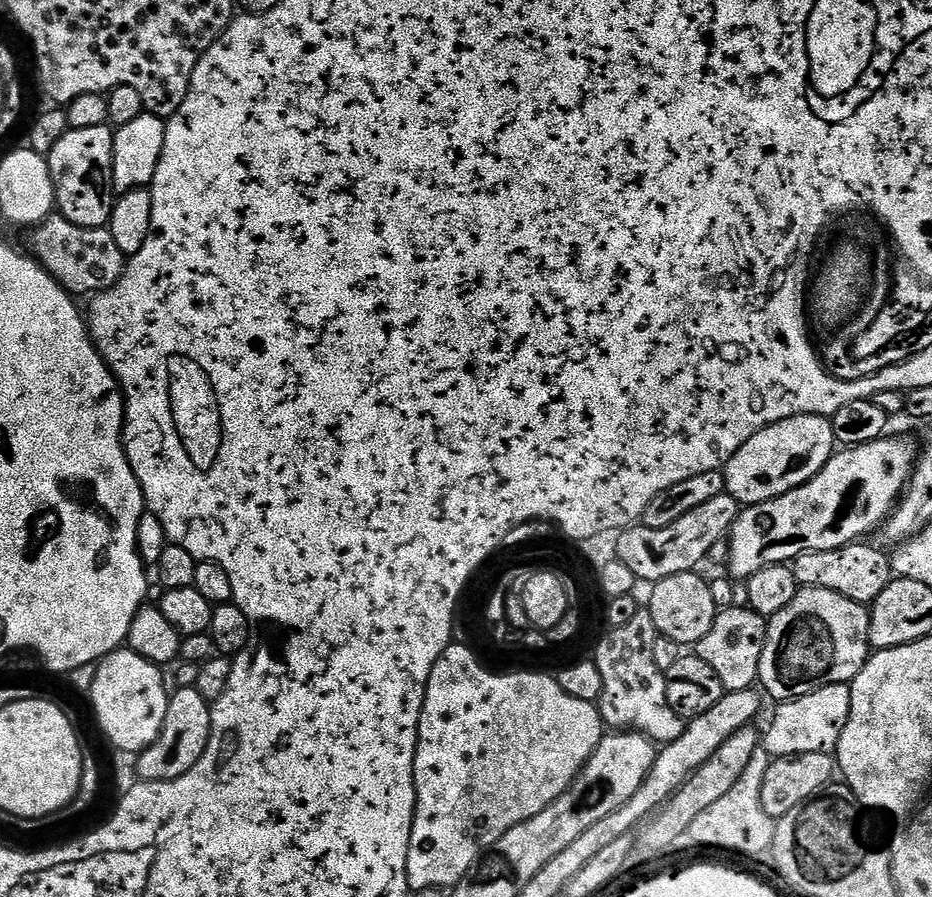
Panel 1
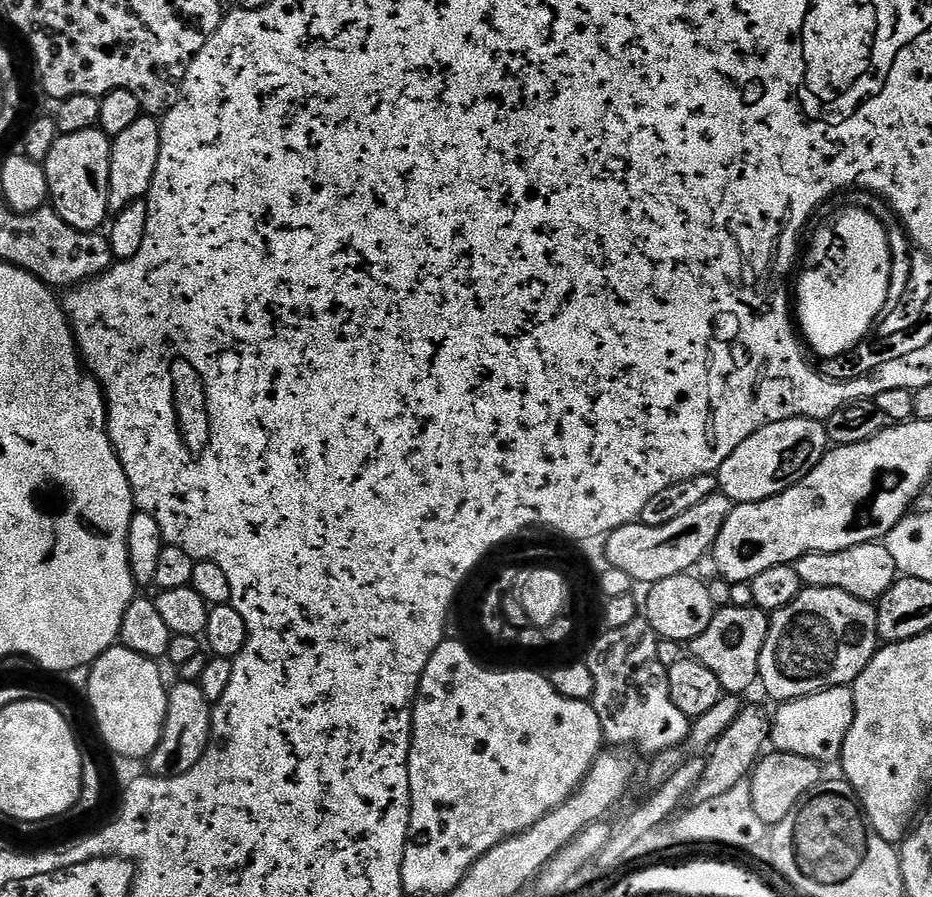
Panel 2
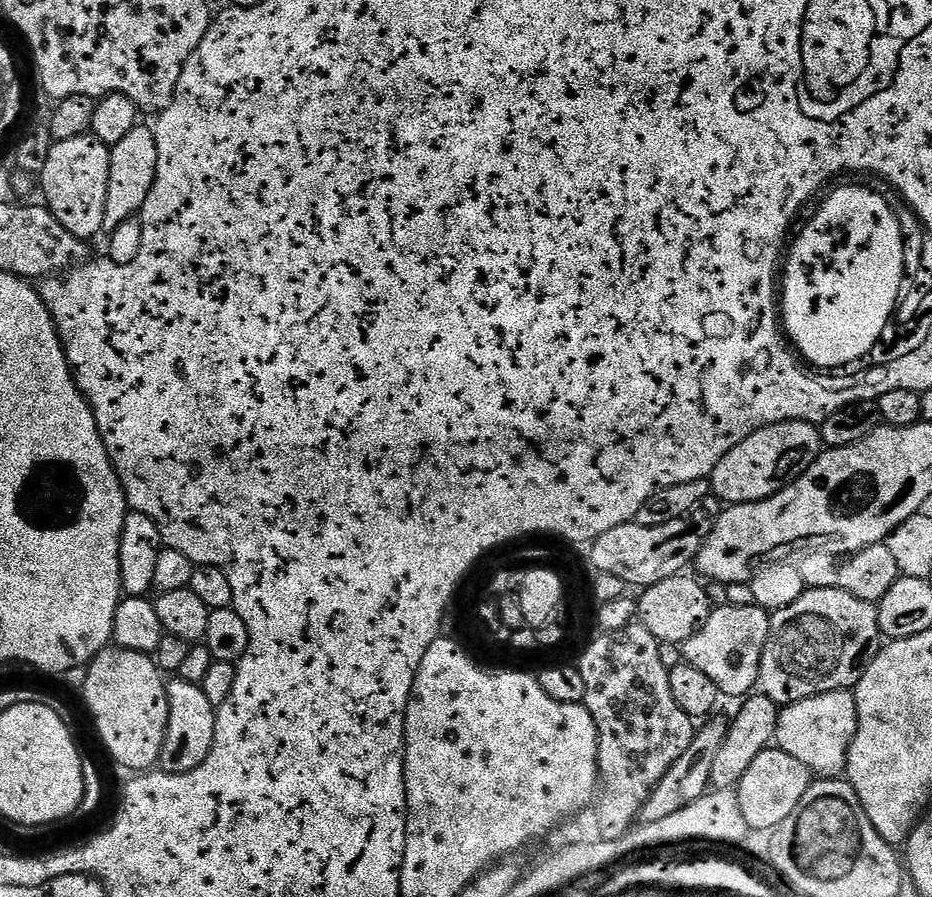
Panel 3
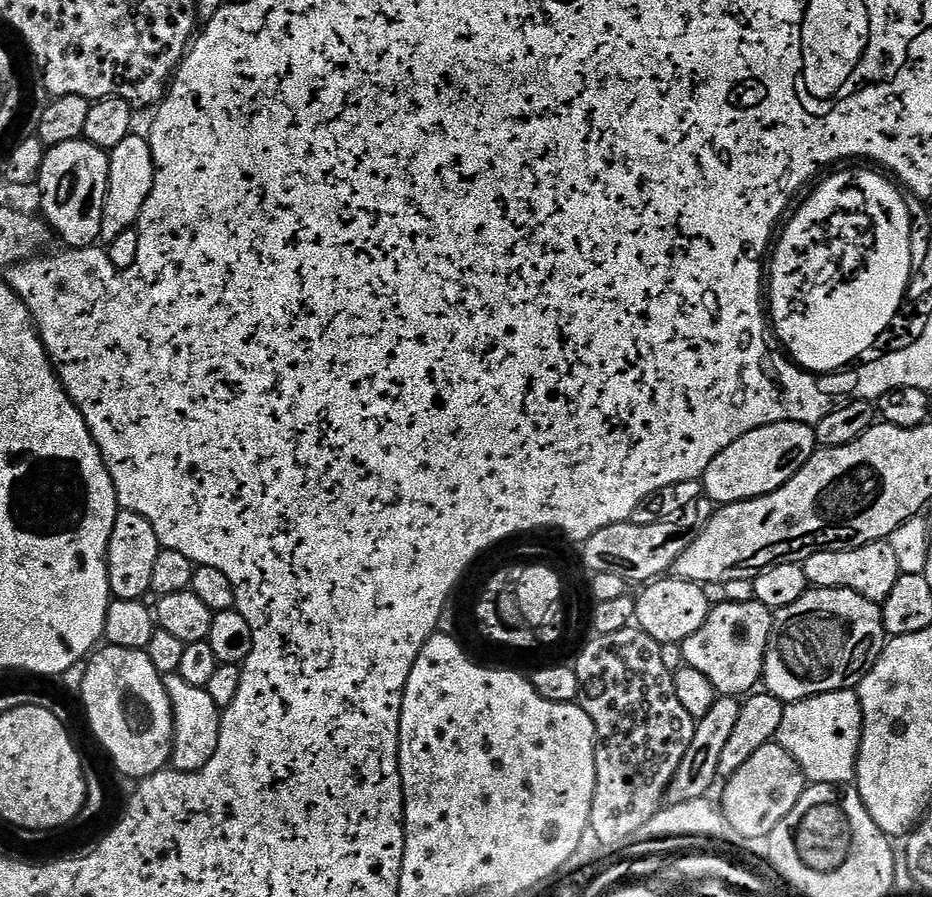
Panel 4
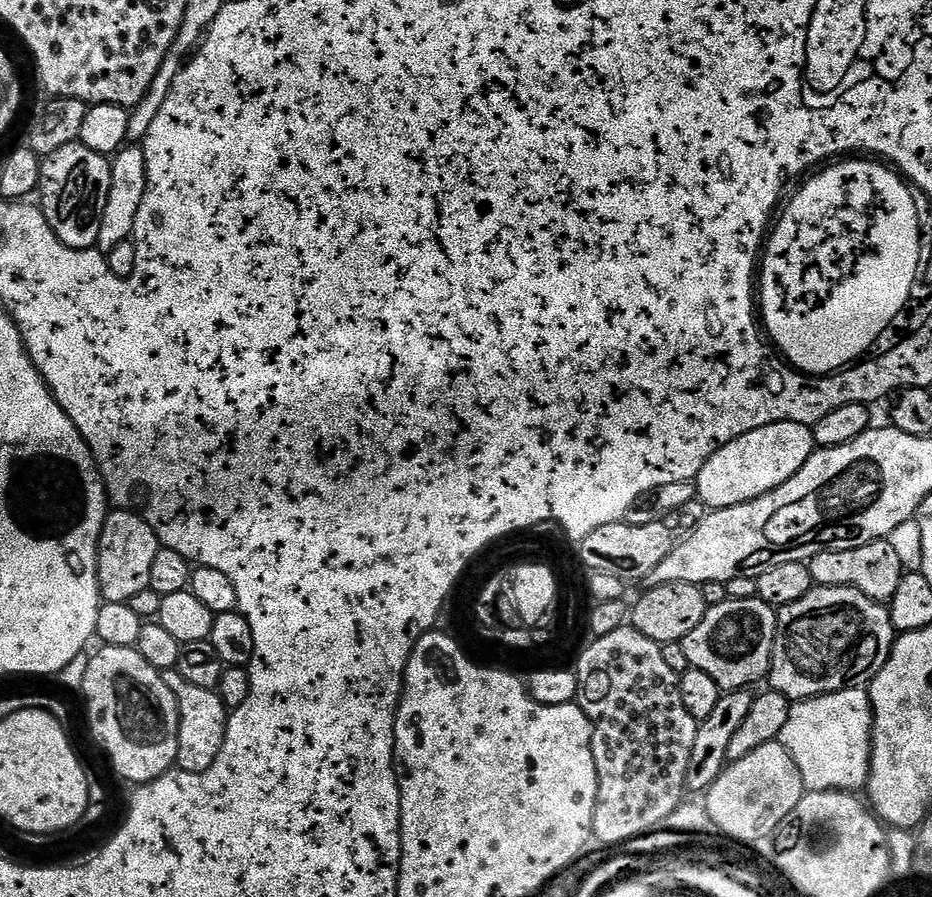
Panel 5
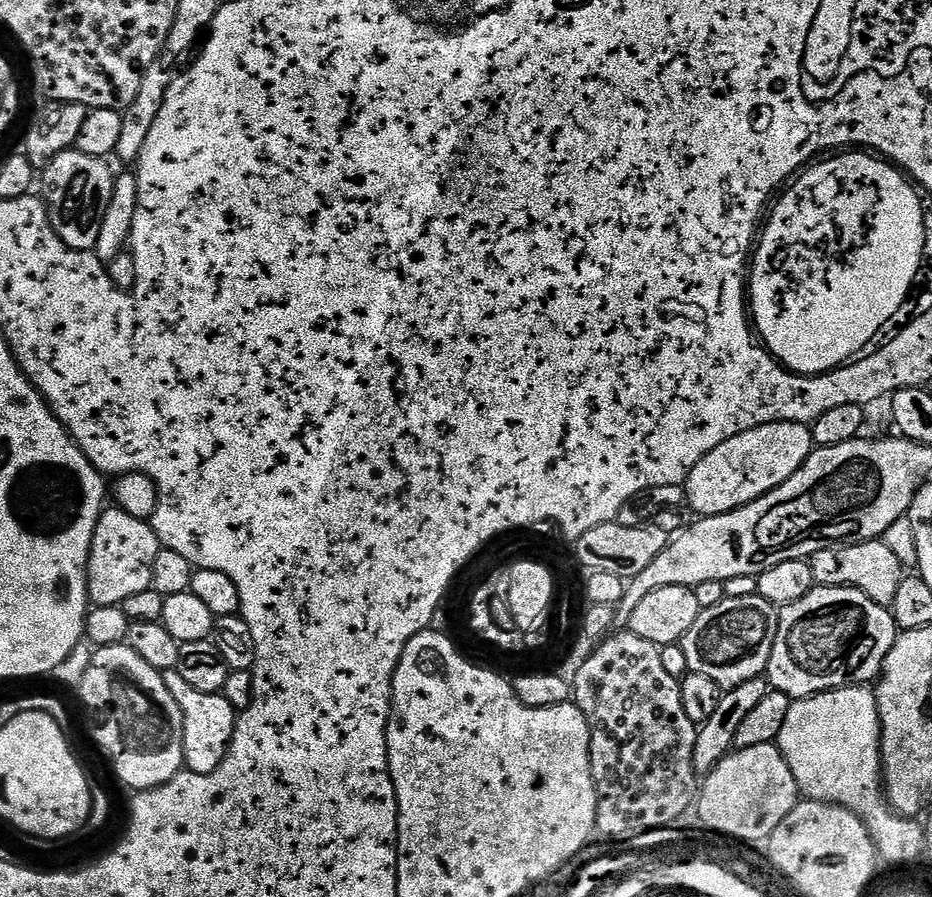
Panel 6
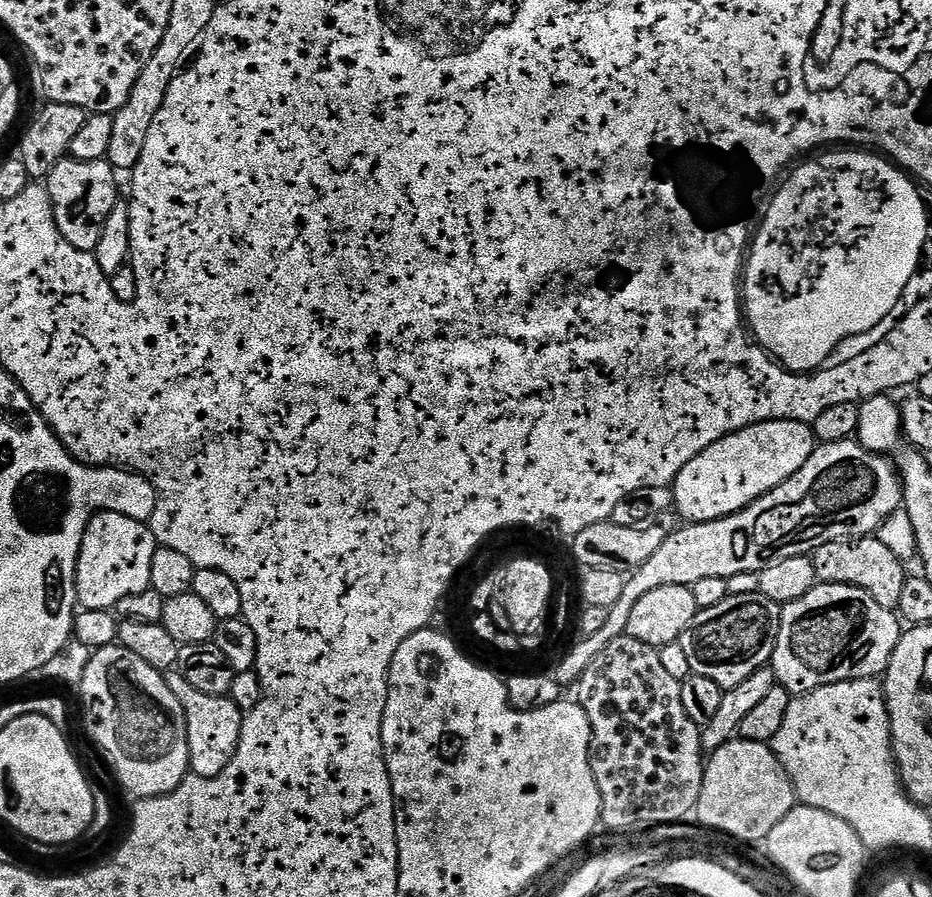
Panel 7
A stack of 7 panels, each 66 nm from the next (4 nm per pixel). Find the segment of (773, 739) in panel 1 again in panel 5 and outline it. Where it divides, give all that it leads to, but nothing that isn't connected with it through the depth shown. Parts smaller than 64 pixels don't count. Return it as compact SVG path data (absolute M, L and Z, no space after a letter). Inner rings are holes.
M844 688L841 692L827 692L824 696L811 696L809 700L793 703L779 741L786 746L790 758L794 758L807 791L855 793L863 789L872 770L872 699L868 696L868 688Z

